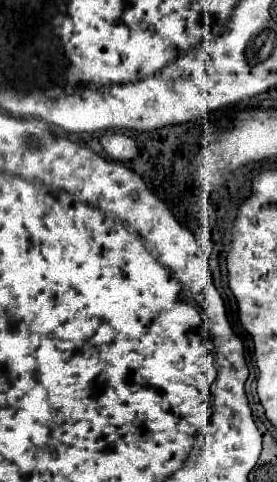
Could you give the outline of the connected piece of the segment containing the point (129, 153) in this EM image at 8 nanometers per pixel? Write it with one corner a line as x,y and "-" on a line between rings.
112,132
112,134
106,134
102,138
102,148
104,152
116,160
116,162
126,162
126,160
134,160
138,156
138,146
136,142
126,136
126,134
120,134
120,132

